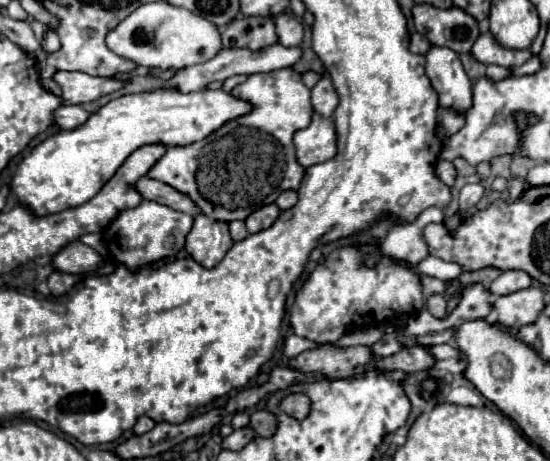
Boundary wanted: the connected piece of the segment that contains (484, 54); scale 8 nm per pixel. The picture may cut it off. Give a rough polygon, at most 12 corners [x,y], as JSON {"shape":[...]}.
{"shape":[[481,34],[471,54],[483,64],[521,66],[531,50],[499,46],[491,34]]}

